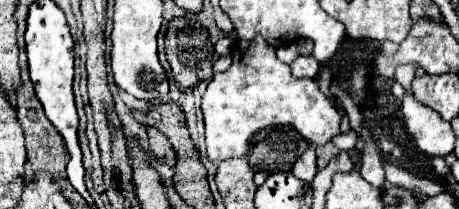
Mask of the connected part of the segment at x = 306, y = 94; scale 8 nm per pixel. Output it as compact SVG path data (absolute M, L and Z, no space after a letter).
M261 35L253 41L239 41L233 47L231 57L231 67L223 73L215 73L201 99L207 157L211 161L213 155L229 155L231 149L245 149L245 141L267 125L293 125L315 146L325 145L329 143L329 137L339 135L341 113L321 93L317 81L293 77L289 65L277 59L275 49Z

